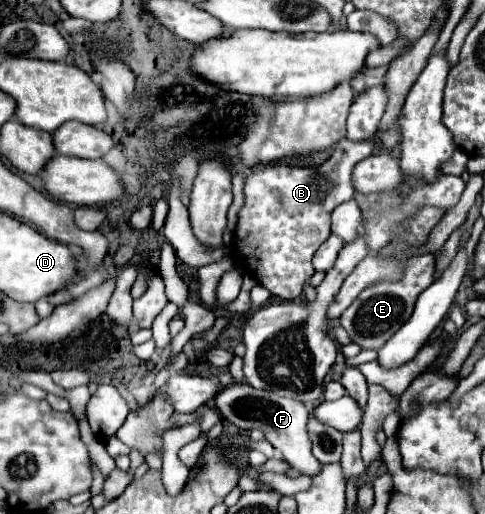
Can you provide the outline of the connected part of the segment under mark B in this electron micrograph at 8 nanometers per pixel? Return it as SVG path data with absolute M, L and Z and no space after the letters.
M340 139L338 145L336 145L336 149L334 149L334 153L330 155L330 159L326 159L326 161L324 161L322 165L318 165L318 167L292 167L292 165L284 165L284 163L270 163L270 165L262 165L258 171L250 173L250 175L246 177L246 183L244 183L244 205L242 205L240 211L238 211L238 225L236 225L236 233L234 233L232 261L234 261L240 269L244 269L244 271L248 271L252 277L256 277L256 281L258 281L262 287L266 287L273 296L281 300L294 301L294 299L302 293L302 287L304 287L306 279L314 275L312 255L314 255L316 249L330 237L330 213L332 213L332 209L338 207L338 203L350 201L350 199L354 197L354 189L352 189L352 183L350 183L354 165L356 165L358 161L362 161L364 157L372 155L374 143L376 143L376 139L374 139L372 143L350 143L348 139Z

